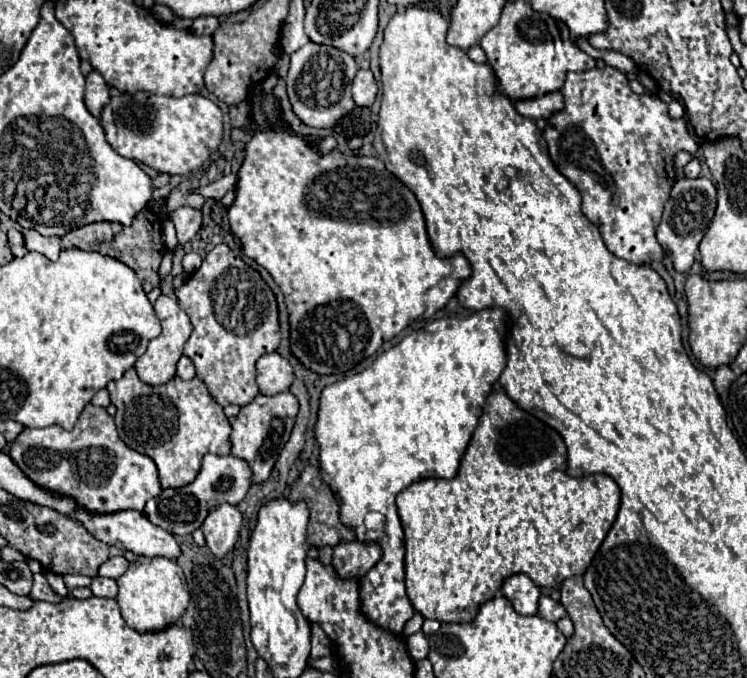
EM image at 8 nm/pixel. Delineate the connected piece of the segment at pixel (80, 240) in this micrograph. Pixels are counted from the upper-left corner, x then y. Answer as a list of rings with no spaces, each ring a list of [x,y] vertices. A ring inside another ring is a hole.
[[[142,211],[140,215],[134,217],[130,227],[124,227],[120,223],[110,223],[110,221],[100,221],[100,223],[90,223],[90,225],[78,227],[62,237],[62,247],[64,249],[78,247],[84,251],[100,251],[104,255],[112,255],[112,257],[120,259],[122,263],[126,263],[130,269],[134,269],[138,273],[138,277],[144,285],[144,291],[150,293],[154,287],[160,287],[160,283],[162,283],[158,269],[160,269],[160,261],[166,253],[166,247],[160,239],[160,229],[162,229],[160,219],[156,215],[154,215],[154,219],[144,217],[144,211]]]

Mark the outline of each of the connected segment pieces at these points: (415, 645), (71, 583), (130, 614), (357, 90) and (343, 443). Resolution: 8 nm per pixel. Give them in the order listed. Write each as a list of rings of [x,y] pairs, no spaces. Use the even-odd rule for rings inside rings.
[[[418,631],[406,639],[406,647],[414,661],[422,661],[428,655],[428,637],[422,631]]]
[[[64,575],[64,583],[72,591],[76,587],[90,587],[92,579],[90,577],[84,577],[84,575]]]
[[[144,555],[136,557],[136,561],[130,563],[128,571],[116,581],[118,581],[116,601],[120,605],[122,617],[132,629],[142,633],[158,631],[176,623],[190,601],[190,593],[182,569],[172,559],[166,557],[144,557]]]
[[[358,71],[354,81],[352,81],[352,97],[354,97],[354,103],[358,107],[370,107],[376,99],[376,93],[378,93],[378,85],[376,85],[376,79],[372,75],[372,71]]]
[[[482,309],[482,311],[476,311],[472,313],[470,317],[466,319],[436,319],[432,323],[428,323],[420,333],[418,331],[412,331],[410,335],[406,335],[398,345],[394,345],[392,349],[384,351],[368,369],[352,375],[352,377],[346,377],[342,381],[336,381],[328,387],[324,387],[322,391],[322,397],[320,397],[320,411],[318,411],[318,421],[316,421],[316,439],[318,439],[318,445],[320,445],[320,473],[322,473],[322,479],[330,485],[330,489],[334,491],[334,495],[338,497],[340,501],[340,519],[344,525],[350,525],[358,539],[360,541],[378,541],[384,555],[382,559],[376,563],[376,567],[372,567],[360,581],[360,599],[362,599],[362,611],[370,617],[370,621],[374,621],[376,625],[380,625],[382,629],[386,631],[392,631],[396,635],[402,633],[404,629],[404,623],[414,615],[414,607],[406,595],[406,587],[404,587],[404,531],[402,531],[402,525],[400,525],[400,517],[396,513],[396,495],[400,491],[404,491],[408,485],[412,485],[414,481],[420,481],[420,479],[428,479],[428,477],[440,477],[440,479],[452,479],[458,471],[458,465],[460,465],[460,459],[468,447],[468,441],[472,437],[472,431],[474,431],[474,425],[476,421],[480,419],[480,413],[482,413],[482,407],[484,407],[484,401],[488,397],[488,393],[492,391],[492,385],[498,381],[502,369],[506,367],[506,339],[508,339],[508,333],[512,329],[514,321],[512,317],[508,315],[508,311],[504,309]],[[370,511],[378,511],[386,517],[386,523],[382,529],[378,531],[368,531],[364,527],[364,517],[366,513]]]

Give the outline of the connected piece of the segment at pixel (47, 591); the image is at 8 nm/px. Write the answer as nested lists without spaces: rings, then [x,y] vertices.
[[[36,573],[34,575],[34,587],[30,591],[30,599],[34,599],[34,601],[48,601],[48,603],[64,601],[64,597],[60,597],[58,593],[52,591],[52,587],[48,585],[44,573]]]

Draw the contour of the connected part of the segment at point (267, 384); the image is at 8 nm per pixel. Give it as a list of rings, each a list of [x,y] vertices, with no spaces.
[[[278,351],[262,355],[256,363],[258,369],[258,387],[264,395],[274,395],[280,391],[288,391],[294,381],[294,369],[288,359],[284,359]]]

